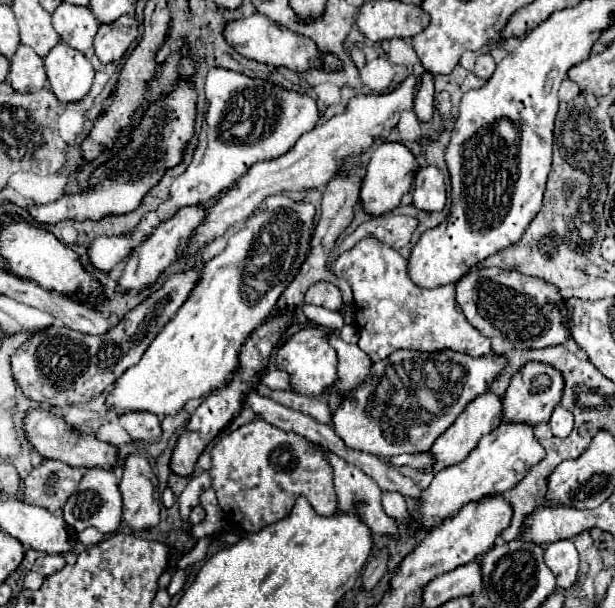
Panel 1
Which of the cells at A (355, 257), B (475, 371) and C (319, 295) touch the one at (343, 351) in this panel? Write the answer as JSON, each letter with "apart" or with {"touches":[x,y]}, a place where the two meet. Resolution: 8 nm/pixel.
{"A":{"touches":[365,352]},"B":{"touches":[358,384]},"C":"apart"}

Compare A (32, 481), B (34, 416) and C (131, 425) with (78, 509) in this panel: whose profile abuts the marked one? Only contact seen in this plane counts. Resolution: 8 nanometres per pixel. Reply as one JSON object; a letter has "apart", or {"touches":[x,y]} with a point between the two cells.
{"A":{"touches":[75,489]},"B":{"touches":[98,467]},"C":"apart"}

